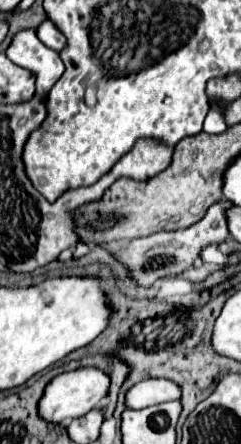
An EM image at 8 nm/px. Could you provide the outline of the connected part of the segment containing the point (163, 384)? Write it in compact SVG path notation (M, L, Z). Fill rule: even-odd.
M149 378L139 384L135 384L127 394L125 394L125 406L139 410L147 408L153 404L169 402L169 400L179 400L181 398L181 388L165 378Z

